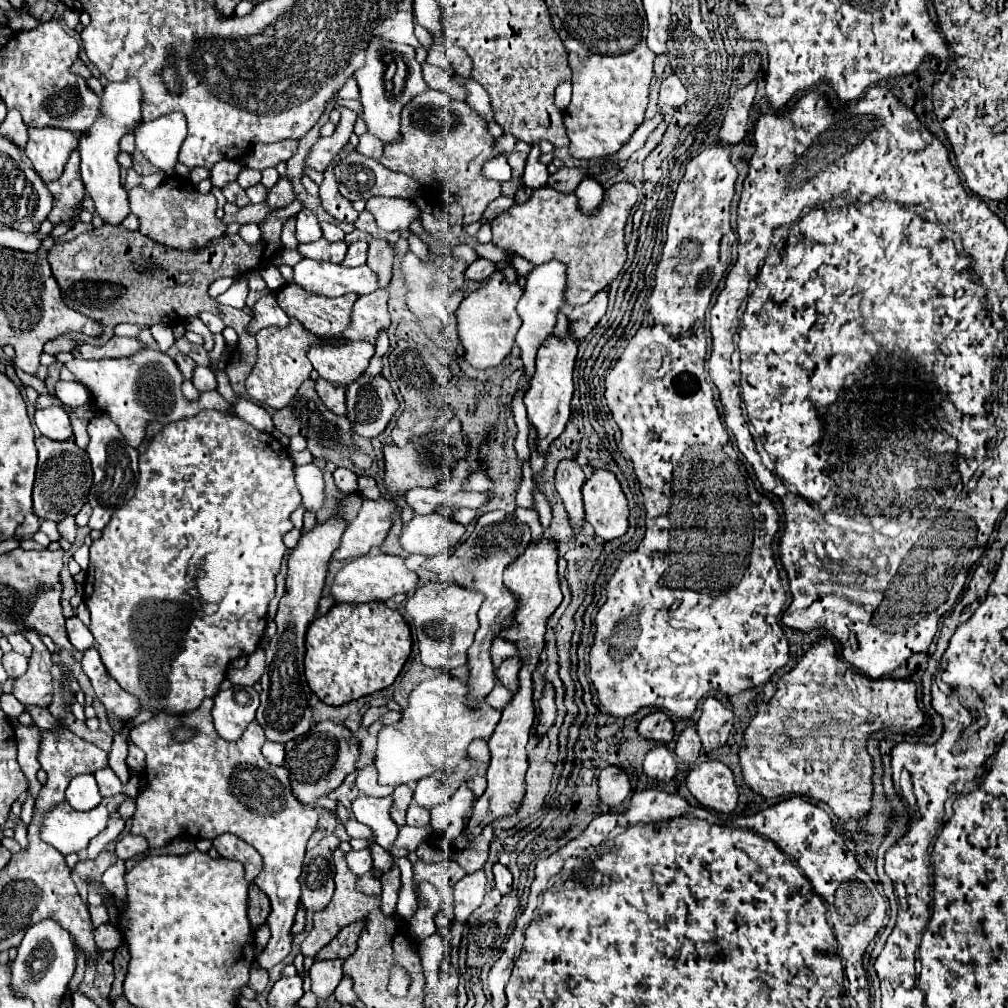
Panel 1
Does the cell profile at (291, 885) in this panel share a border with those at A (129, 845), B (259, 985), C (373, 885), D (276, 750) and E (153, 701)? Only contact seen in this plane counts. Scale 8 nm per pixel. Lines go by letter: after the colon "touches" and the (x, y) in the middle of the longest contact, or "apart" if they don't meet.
A: touches (143, 838)
B: touches (261, 966)
C: apart
D: touches (265, 757)
E: touches (185, 713)

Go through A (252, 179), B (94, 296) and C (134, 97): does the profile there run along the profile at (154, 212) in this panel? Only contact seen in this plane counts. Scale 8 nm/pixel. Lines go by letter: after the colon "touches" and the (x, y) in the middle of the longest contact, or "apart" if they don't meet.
A: apart
B: touches (175, 247)
C: touches (129, 201)

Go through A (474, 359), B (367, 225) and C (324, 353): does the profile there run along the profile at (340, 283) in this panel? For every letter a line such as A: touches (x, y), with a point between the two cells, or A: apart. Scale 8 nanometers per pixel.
A: apart
B: apart
C: apart

